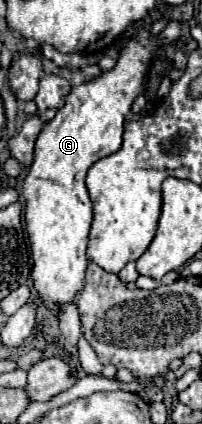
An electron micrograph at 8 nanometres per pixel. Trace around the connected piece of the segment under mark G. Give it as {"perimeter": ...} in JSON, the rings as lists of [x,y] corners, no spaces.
{"perimeter":[[[138,29],[120,51],[116,67],[74,87],[64,107],[58,109],[56,117],[44,125],[36,139],[34,161],[22,187],[26,199],[24,221],[34,261],[32,283],[42,303],[54,315],[60,315],[60,307],[72,303],[86,283],[86,245],[92,223],[92,201],[84,183],[86,173],[98,159],[120,149],[124,121],[134,99],[142,93],[148,61],[158,55],[156,45],[158,37]]]}

